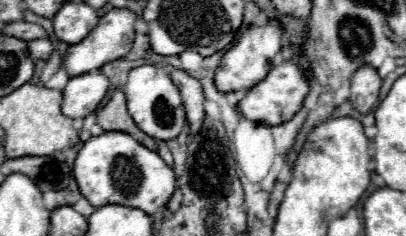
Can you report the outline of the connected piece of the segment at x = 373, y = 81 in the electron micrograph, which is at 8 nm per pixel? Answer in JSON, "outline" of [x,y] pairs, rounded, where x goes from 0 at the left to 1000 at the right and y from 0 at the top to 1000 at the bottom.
{"outline":[[[897,271],[887,280],[867,322],[867,381],[862,381],[862,432],[887,475],[911,475],[931,432],[931,390],[941,364],[941,331],[926,288]]]}

